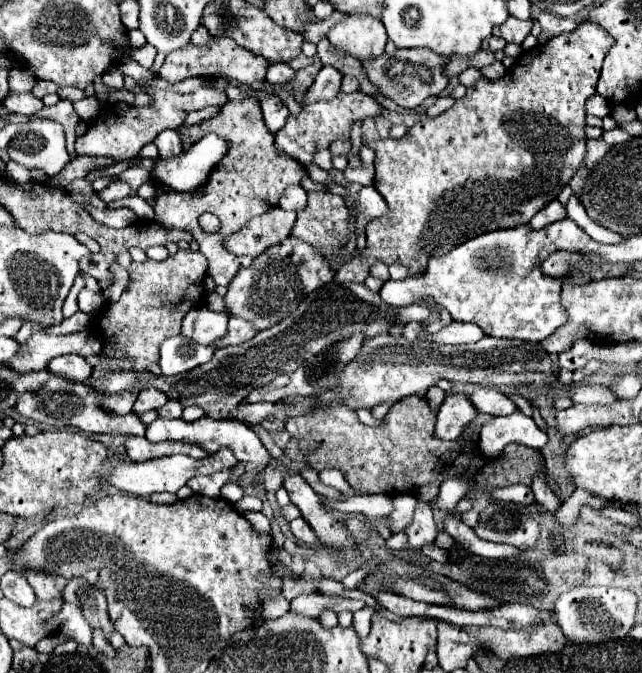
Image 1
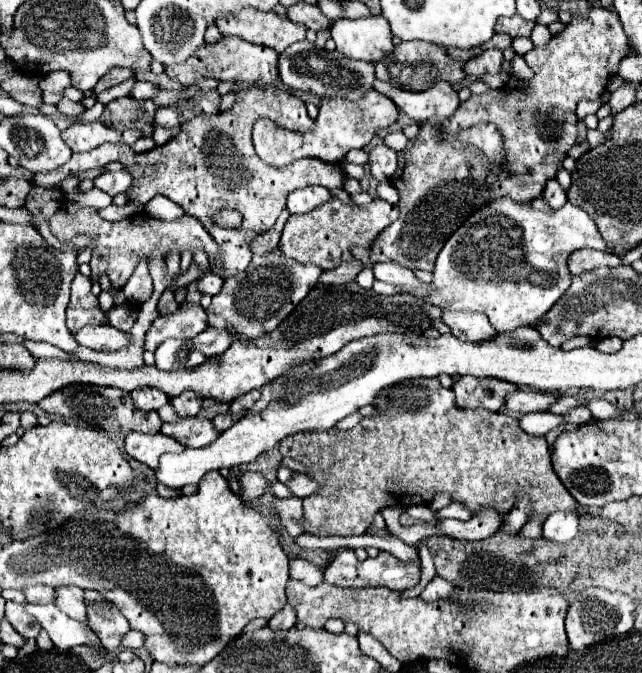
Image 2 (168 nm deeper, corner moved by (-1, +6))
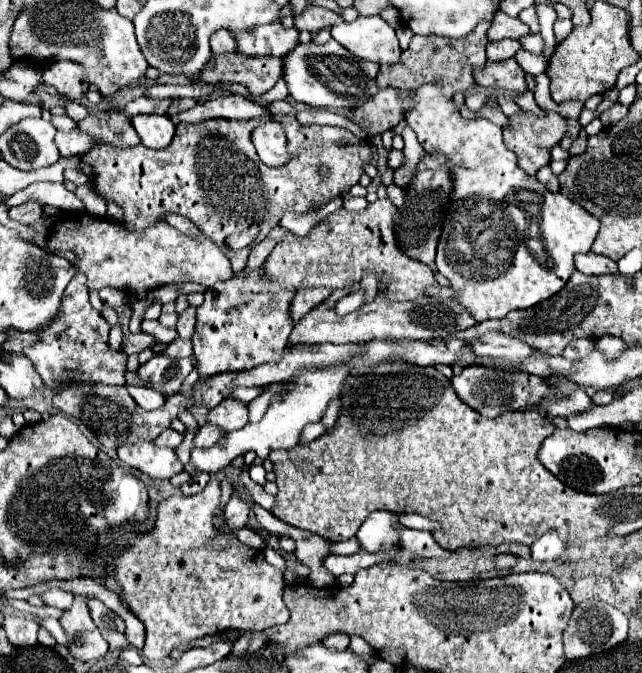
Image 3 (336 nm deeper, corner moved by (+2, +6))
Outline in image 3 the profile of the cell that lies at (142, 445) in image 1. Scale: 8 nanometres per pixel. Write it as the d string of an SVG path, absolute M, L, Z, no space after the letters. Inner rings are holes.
M153 442L119 446L117 454L119 454L119 460L125 466L129 466L133 470L139 470L139 472L143 472L151 478L169 480L171 476L183 472L183 464L179 462L175 450L159 448Z

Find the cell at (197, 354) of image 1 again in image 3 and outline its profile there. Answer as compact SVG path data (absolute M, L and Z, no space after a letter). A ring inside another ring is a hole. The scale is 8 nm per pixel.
M155 354L149 362L145 362L137 368L137 374L153 390L173 394L173 392L179 392L183 380L191 372L191 368L193 368L193 364L189 358L173 360L165 354Z

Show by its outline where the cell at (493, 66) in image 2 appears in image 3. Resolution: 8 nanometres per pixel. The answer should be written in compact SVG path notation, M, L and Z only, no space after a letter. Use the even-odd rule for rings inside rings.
M515 58L505 62L487 62L483 70L475 72L475 82L483 88L499 88L507 92L521 94L527 90L525 82L525 70L517 64Z

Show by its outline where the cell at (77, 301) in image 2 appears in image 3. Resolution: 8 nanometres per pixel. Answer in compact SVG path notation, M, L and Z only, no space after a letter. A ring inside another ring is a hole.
M77 272L67 284L63 298L61 298L61 312L45 332L15 332L15 328L9 328L7 340L3 342L5 352L17 352L25 354L39 376L45 380L45 386L57 384L57 376L61 372L81 372L81 376L89 376L89 380L81 380L77 384L65 384L65 388L75 388L81 384L109 384L109 386L125 386L125 364L127 356L117 352L109 352L107 336L109 336L109 324L105 318L91 306L89 302L89 290L85 284L85 274Z

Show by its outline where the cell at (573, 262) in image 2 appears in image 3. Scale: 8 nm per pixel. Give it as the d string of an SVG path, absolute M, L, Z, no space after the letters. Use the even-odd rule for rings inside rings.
M577 254L575 256L575 266L579 272L583 274L593 274L593 276L603 276L603 274L613 274L617 272L617 264L613 260L609 260L607 256L601 254Z

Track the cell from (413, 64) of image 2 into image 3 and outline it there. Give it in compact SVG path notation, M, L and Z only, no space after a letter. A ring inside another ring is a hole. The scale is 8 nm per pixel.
M481 20L469 36L463 36L461 40L449 40L445 36L413 36L407 50L401 52L401 58L397 64L381 66L377 74L377 86L379 88L401 88L401 90L417 90L423 84L439 82L449 96L455 92L467 92L475 86L473 70L483 68L487 64L485 46L487 46L487 30L491 26L491 20Z

